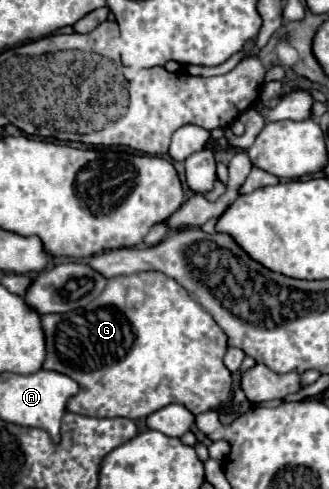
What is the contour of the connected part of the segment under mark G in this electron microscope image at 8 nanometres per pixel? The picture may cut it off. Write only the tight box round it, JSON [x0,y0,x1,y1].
[41,272,233,420]

